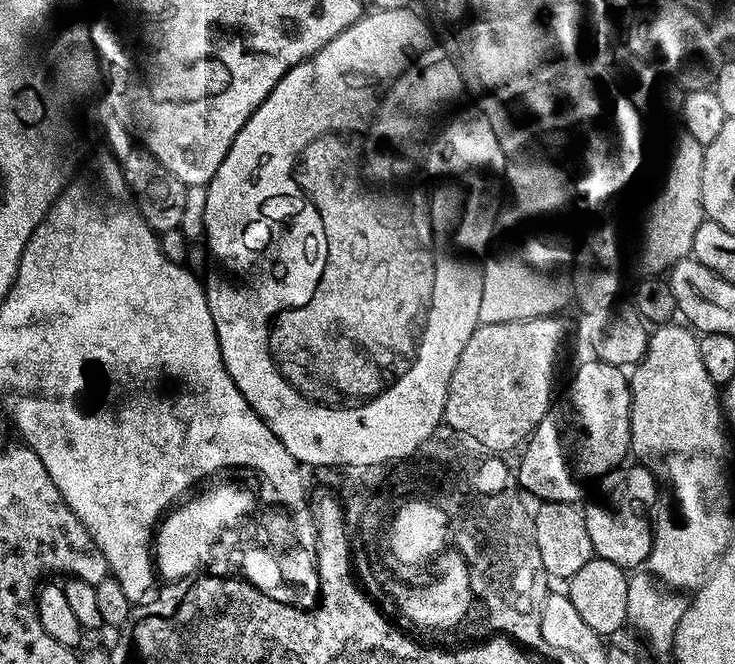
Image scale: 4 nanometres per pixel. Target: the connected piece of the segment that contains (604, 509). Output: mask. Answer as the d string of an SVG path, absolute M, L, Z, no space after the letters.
M640 464L633 468L620 466L599 477L595 485L596 497L582 508L593 553L599 559L614 562L625 570L639 569L647 561L654 535L654 524L650 512L648 516L648 507L656 500L658 480L651 468Z

